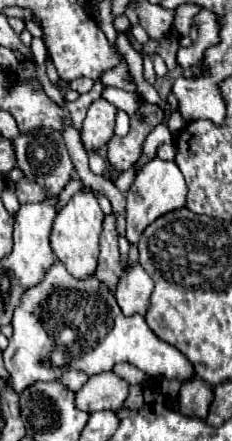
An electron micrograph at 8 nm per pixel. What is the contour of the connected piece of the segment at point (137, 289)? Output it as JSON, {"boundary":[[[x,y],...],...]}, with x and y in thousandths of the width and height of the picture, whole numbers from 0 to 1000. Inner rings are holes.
{"boundary":[[[603,596],[534,610],[534,619],[500,646],[500,683],[526,701],[526,710],[629,714],[647,664],[655,664],[655,637]]]}

